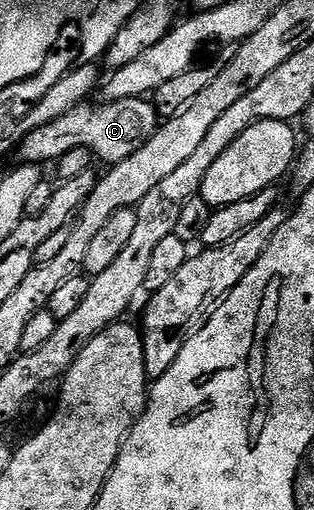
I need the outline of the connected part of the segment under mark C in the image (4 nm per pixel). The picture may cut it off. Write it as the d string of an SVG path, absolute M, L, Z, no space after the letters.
M147 98L123 99L113 103L101 102L100 107L82 103L67 108L63 115L59 115L51 123L43 123L41 127L28 132L18 144L19 162L24 165L45 165L44 163L50 162L51 159L52 162L59 161L63 155L76 147L84 147L91 151L99 162L101 159L104 165L121 163L156 132L156 104Z

